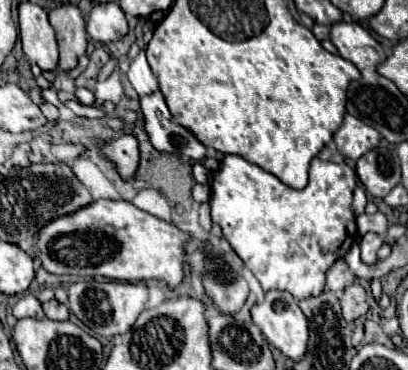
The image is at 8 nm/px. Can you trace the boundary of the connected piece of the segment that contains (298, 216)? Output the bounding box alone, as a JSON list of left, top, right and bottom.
[210,155,358,299]

